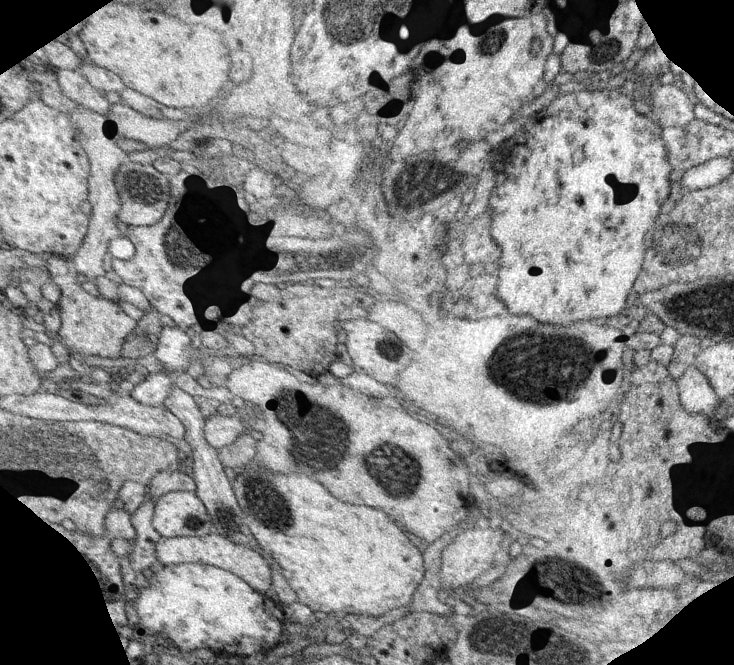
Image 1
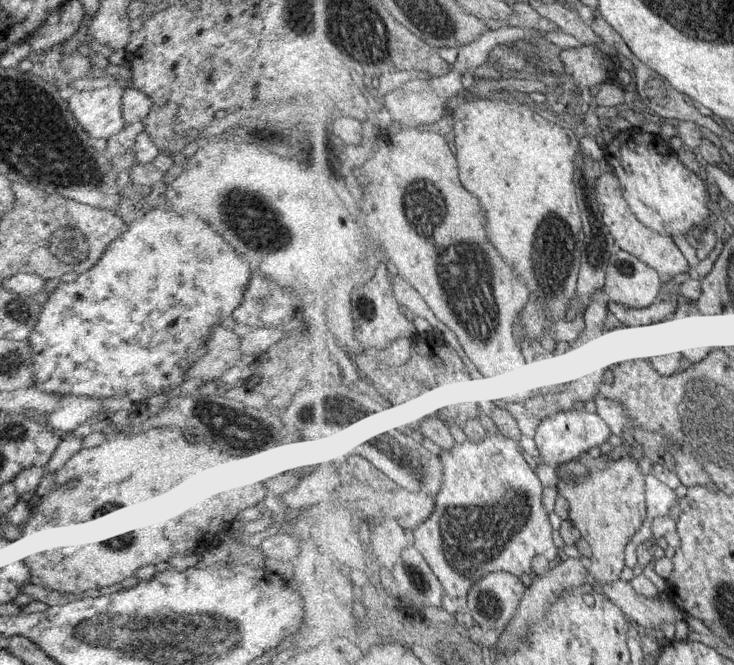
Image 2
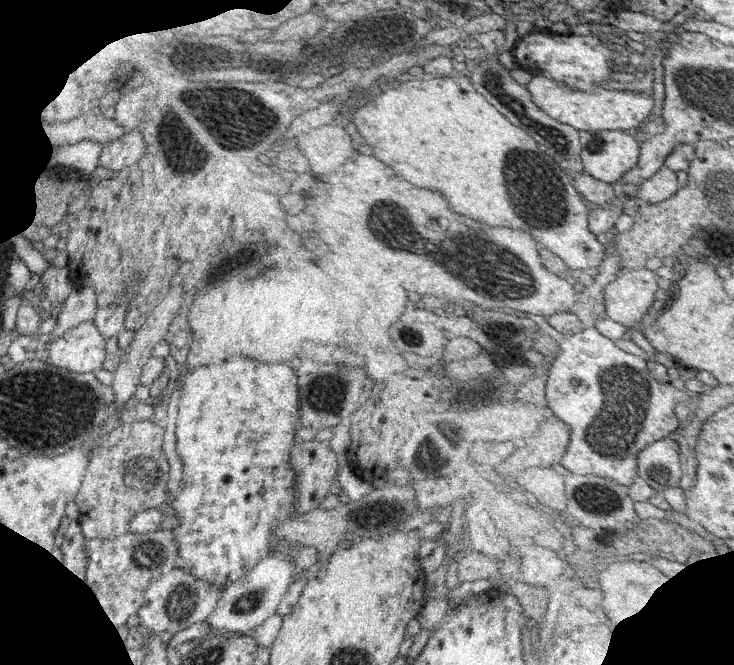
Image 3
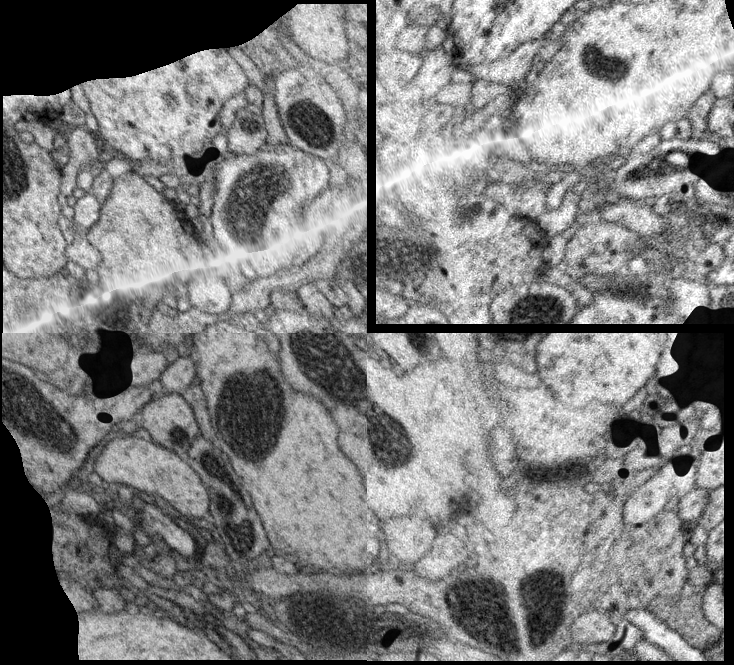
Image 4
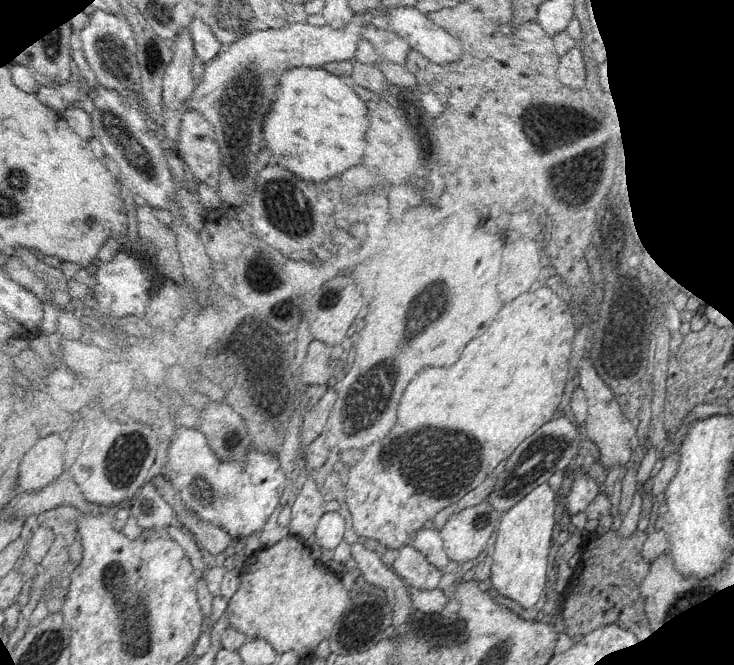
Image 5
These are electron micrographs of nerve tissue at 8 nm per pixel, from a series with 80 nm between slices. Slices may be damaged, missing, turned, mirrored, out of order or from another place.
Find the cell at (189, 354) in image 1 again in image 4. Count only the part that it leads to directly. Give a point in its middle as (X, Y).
(211, 294)

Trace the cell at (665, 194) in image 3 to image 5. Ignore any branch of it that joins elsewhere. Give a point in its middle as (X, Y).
(420, 576)

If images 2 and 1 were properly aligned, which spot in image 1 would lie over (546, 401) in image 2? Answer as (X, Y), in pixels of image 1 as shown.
(210, 383)

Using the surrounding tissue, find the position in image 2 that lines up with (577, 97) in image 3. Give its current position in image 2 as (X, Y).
(637, 216)

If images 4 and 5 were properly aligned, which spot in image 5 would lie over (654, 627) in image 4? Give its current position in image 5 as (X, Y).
(557, 12)

